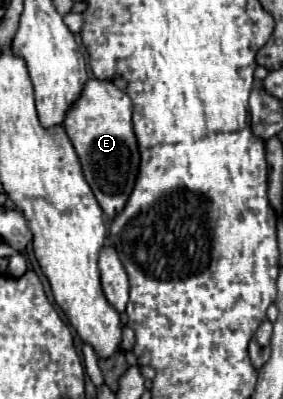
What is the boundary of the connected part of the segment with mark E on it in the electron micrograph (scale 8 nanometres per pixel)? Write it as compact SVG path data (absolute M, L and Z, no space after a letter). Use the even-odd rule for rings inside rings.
M89 79L79 101L67 113L65 131L79 155L83 175L109 219L115 219L127 205L139 173L139 149L133 133L133 101L111 81Z

